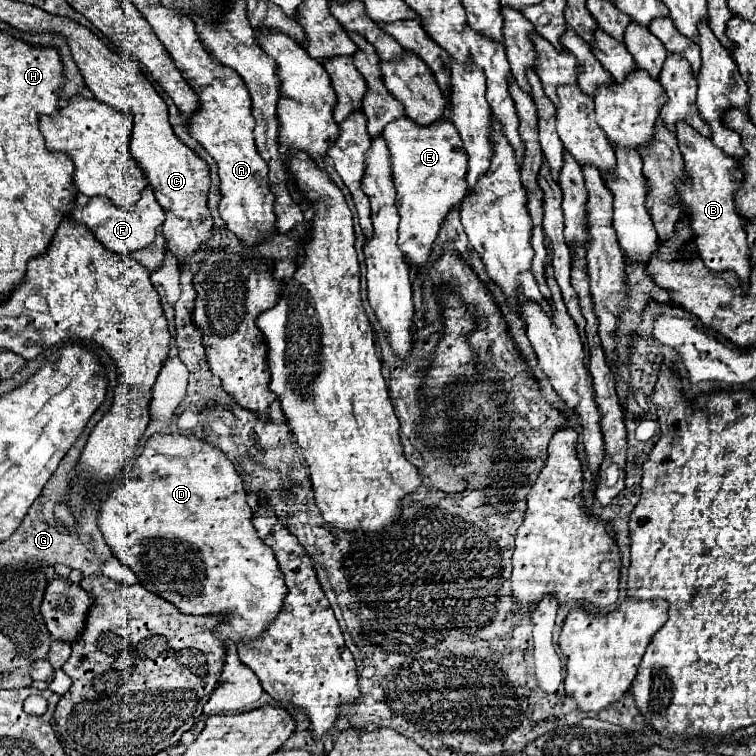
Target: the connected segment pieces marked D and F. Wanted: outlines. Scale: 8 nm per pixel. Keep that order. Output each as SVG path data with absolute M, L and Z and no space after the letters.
M154 434L148 442L146 448L142 452L142 456L134 462L126 482L116 490L116 494L112 494L106 502L102 502L100 506L100 516L98 516L98 528L104 534L104 542L110 546L110 550L136 574L136 578L140 580L140 584L150 590L156 592L160 598L168 600L170 604L178 606L178 610L182 610L184 614L194 614L194 616L216 616L220 622L214 628L214 636L218 636L222 642L252 642L254 638L262 636L266 626L270 626L274 622L274 618L280 614L282 604L286 600L286 584L284 584L284 574L278 568L278 562L274 558L274 552L258 538L256 528L252 526L252 510L246 502L246 490L242 486L242 478L238 476L236 468L232 466L232 462L226 458L226 454L202 440L198 440L196 436L180 436L180 434Z
M146 186L142 190L140 200L128 210L114 206L114 202L110 202L110 198L94 196L94 198L90 198L90 202L80 212L80 224L84 224L96 236L96 240L102 242L102 246L106 250L126 254L126 256L130 256L136 250L148 248L154 242L156 230L162 224L162 220L164 220L162 206L158 206L158 200L154 198L150 186Z

